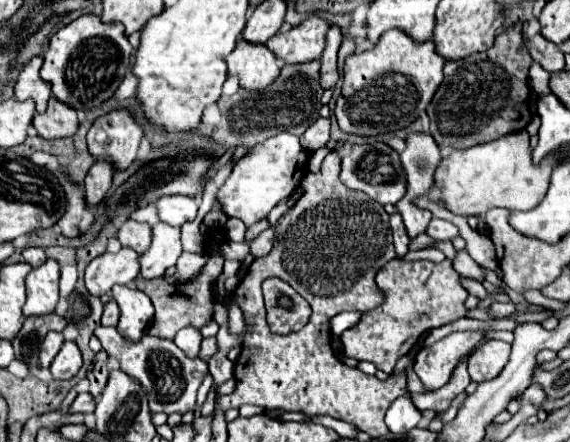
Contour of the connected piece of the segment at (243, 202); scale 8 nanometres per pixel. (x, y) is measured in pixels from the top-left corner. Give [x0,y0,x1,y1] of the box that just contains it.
[217,134,309,226]

